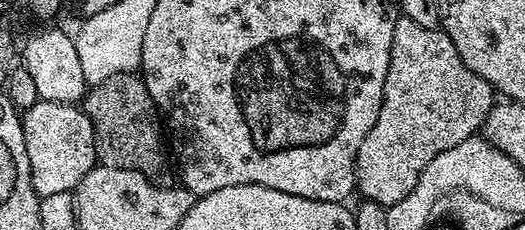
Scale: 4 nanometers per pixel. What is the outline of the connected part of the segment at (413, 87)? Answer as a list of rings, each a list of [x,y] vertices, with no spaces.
[[[405,16],[399,17],[396,28],[392,32],[392,56],[388,64],[388,76],[384,80],[384,96],[380,104],[380,116],[376,116],[376,124],[372,124],[372,132],[364,136],[364,144],[360,144],[358,155],[354,161],[354,180],[357,193],[365,201],[375,202],[384,207],[392,207],[420,180],[424,168],[440,156],[440,152],[448,152],[448,148],[456,148],[456,144],[464,144],[464,140],[475,137],[485,127],[490,109],[496,104],[496,91],[490,87],[488,80],[476,76],[464,60],[460,60],[460,52],[456,52],[456,44],[440,28],[420,28],[416,20]]]

